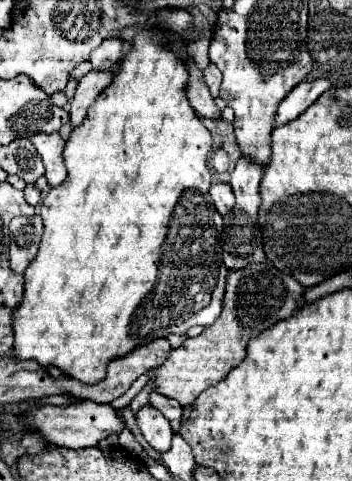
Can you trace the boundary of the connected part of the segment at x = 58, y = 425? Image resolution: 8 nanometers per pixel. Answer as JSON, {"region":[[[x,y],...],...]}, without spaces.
{"region":[[[83,400],[71,406],[41,406],[39,410],[29,412],[25,424],[29,424],[33,430],[41,430],[47,442],[65,448],[97,446],[101,440],[109,436],[119,436],[127,428],[125,420],[111,404],[97,404],[91,400]]]}

